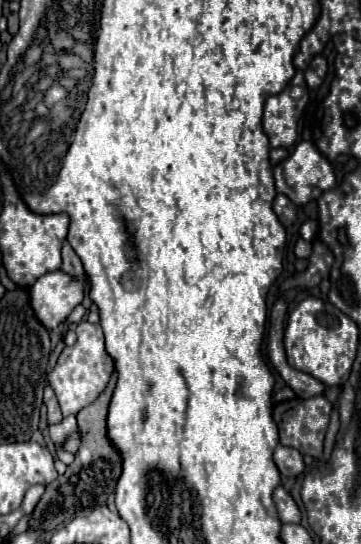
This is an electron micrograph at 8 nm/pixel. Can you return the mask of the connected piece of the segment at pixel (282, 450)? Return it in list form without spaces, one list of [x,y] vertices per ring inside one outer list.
[[[279,445],[279,447],[275,449],[275,455],[273,455],[273,457],[275,457],[275,465],[277,465],[279,473],[285,475],[285,477],[297,477],[297,475],[301,475],[303,469],[305,469],[301,453],[295,451],[293,447],[283,447],[283,445]]]

